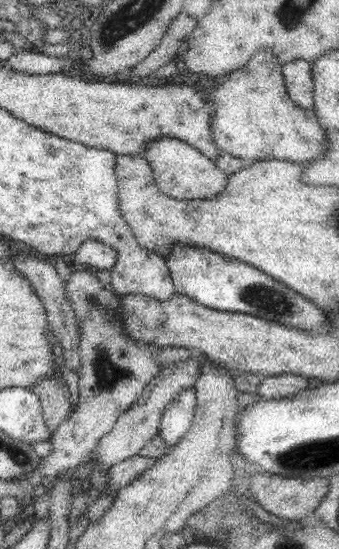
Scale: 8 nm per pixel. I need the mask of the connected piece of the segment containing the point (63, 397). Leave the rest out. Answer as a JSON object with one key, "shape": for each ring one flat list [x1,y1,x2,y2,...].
{"shape":[[56,369,56,376,52,380,42,380,32,391,39,398,41,413,51,438,69,416,69,392,64,379,59,376,59,370]]}

